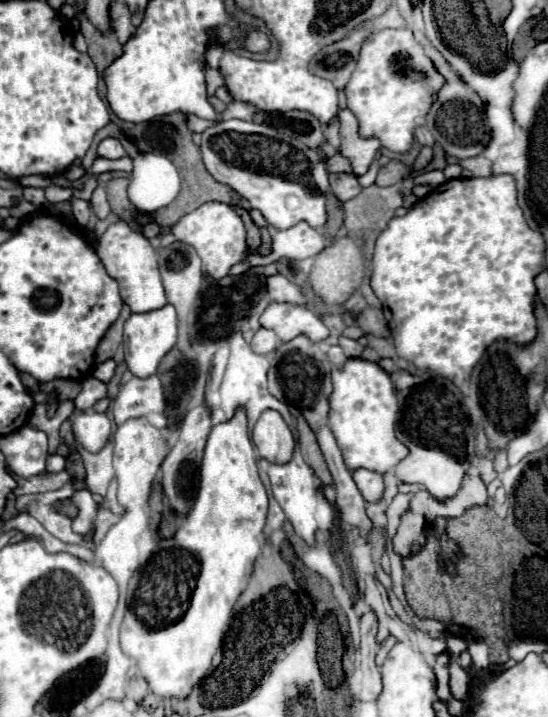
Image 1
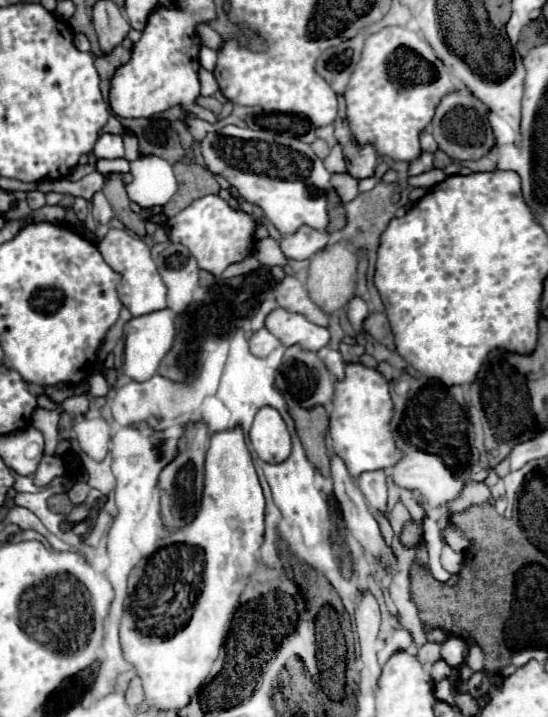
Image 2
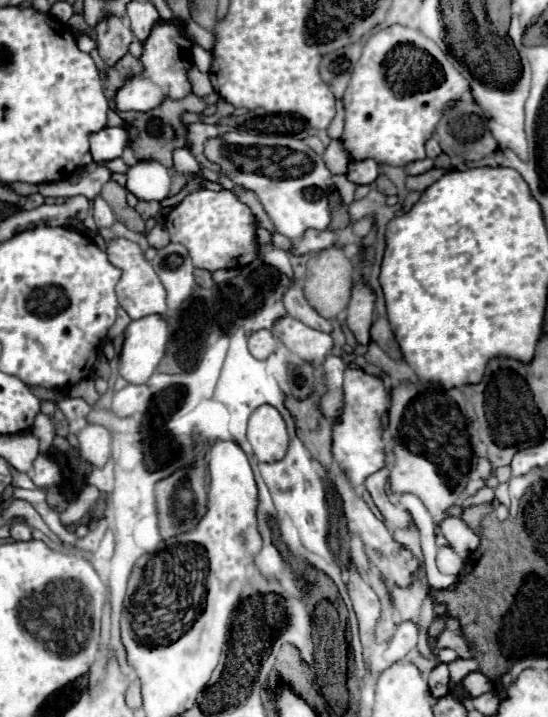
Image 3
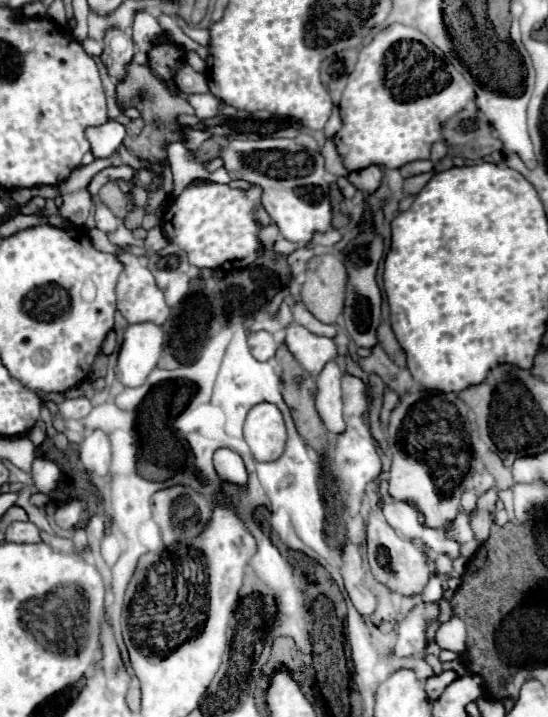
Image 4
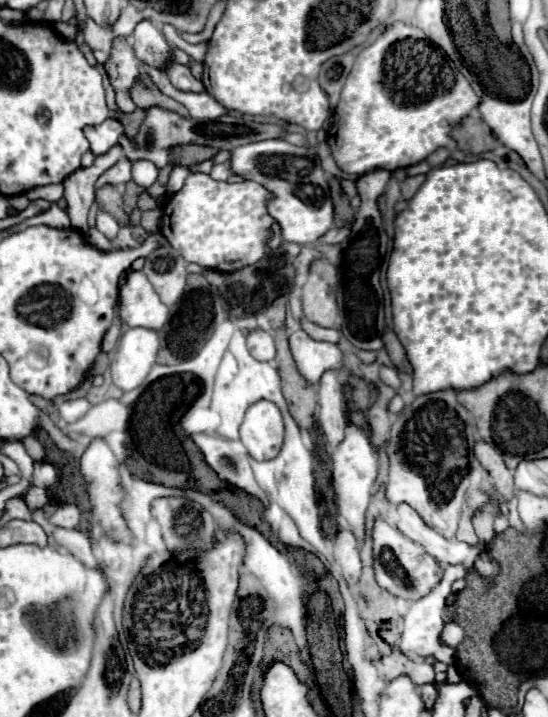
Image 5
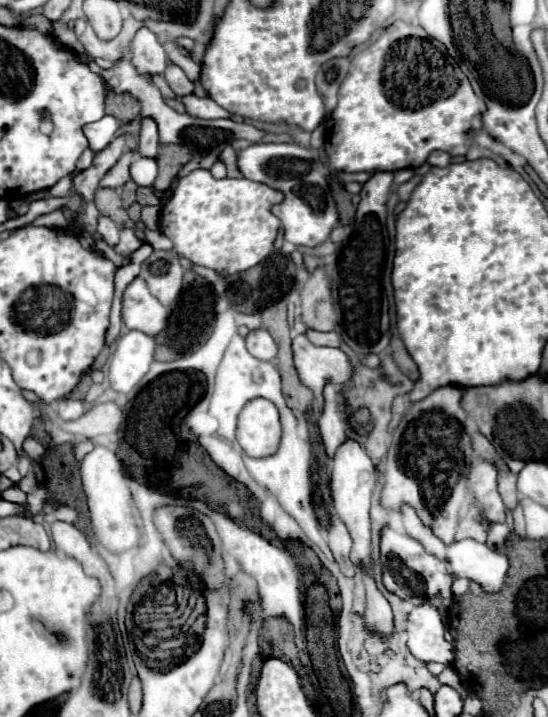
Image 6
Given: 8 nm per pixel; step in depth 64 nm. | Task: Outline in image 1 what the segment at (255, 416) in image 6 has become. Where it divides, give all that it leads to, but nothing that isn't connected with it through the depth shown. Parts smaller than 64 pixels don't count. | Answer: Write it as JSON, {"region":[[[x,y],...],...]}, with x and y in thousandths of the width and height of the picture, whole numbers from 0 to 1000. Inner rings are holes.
{"region":[[[489,572],[474,580],[460,600],[460,614],[478,639],[504,647],[529,644],[536,630],[536,608],[504,572]]]}

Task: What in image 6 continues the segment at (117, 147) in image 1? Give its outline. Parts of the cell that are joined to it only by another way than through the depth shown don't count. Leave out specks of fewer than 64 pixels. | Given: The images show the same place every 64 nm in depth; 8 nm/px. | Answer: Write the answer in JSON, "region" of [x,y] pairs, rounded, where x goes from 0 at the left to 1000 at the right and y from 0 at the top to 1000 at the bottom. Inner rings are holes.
{"region":[[[190,162],[179,170],[157,173],[153,176],[153,190],[164,198],[164,209],[168,212],[182,212],[190,209],[208,192],[212,192],[212,181],[219,179],[219,170],[204,162]]]}

